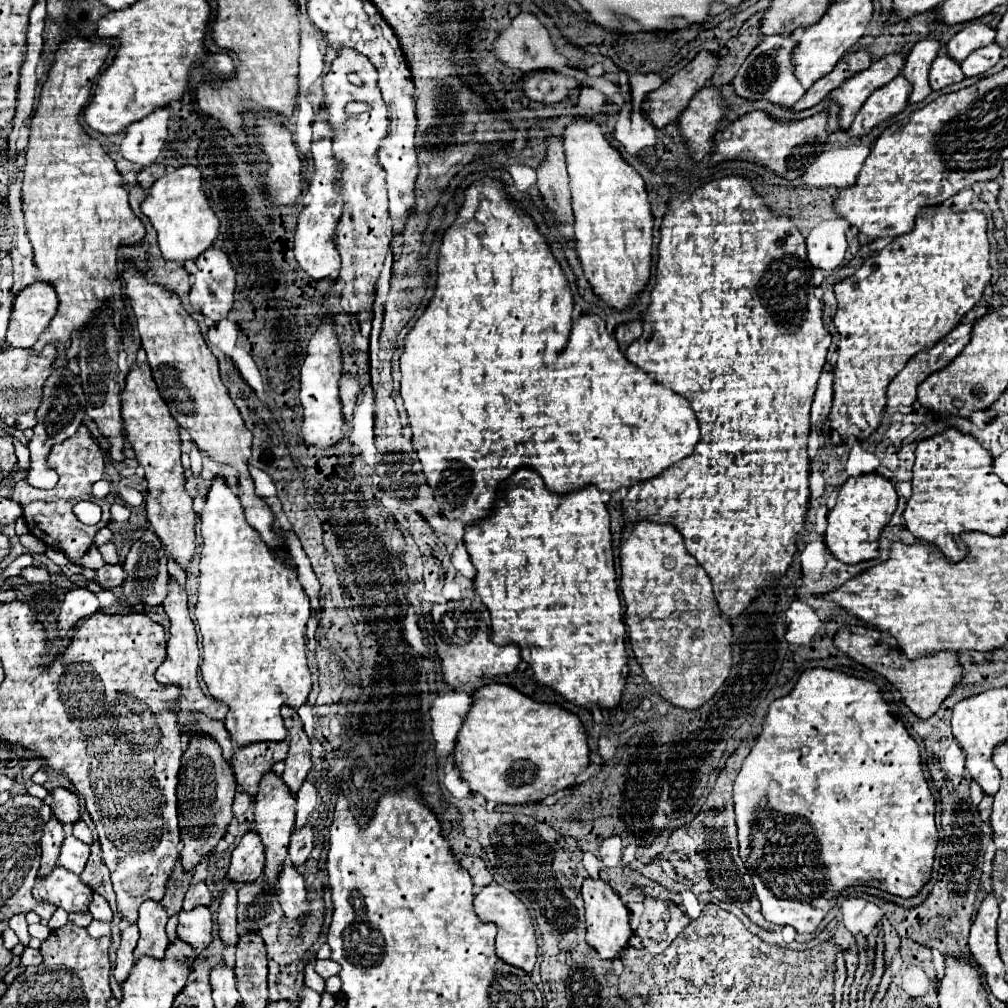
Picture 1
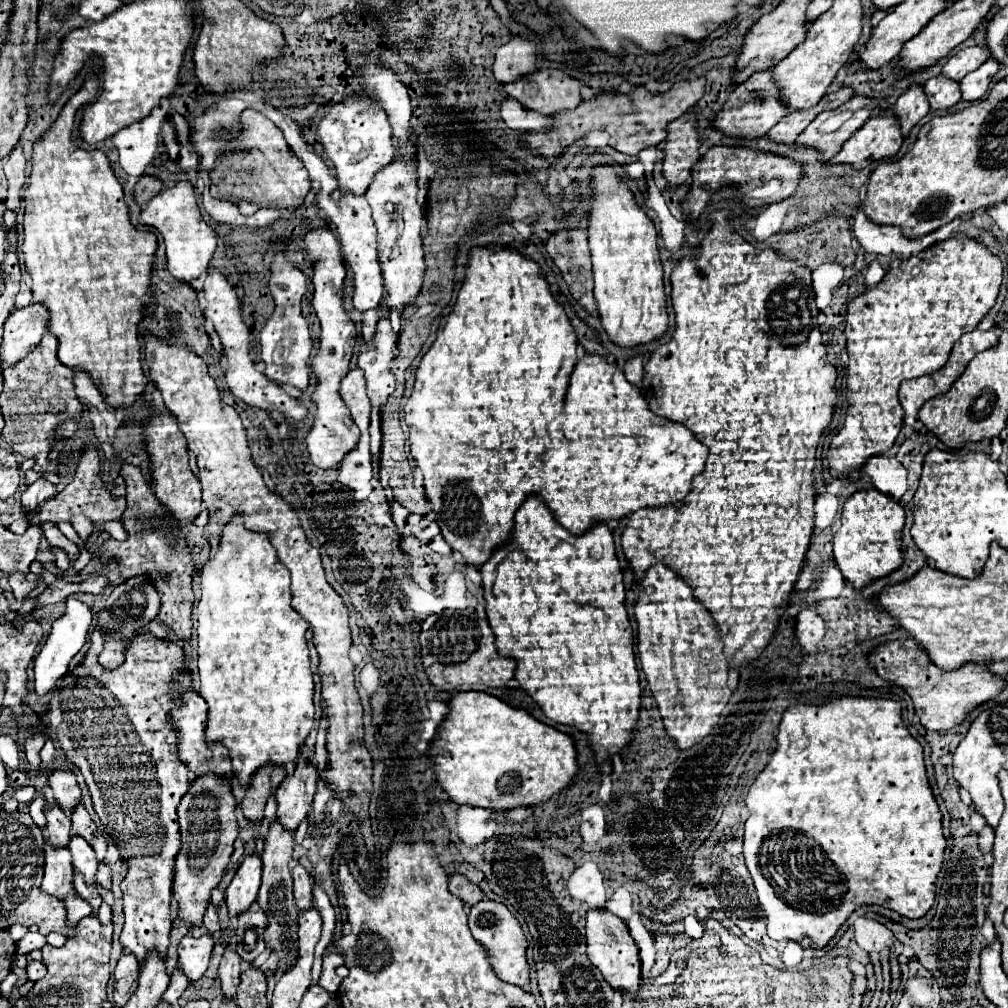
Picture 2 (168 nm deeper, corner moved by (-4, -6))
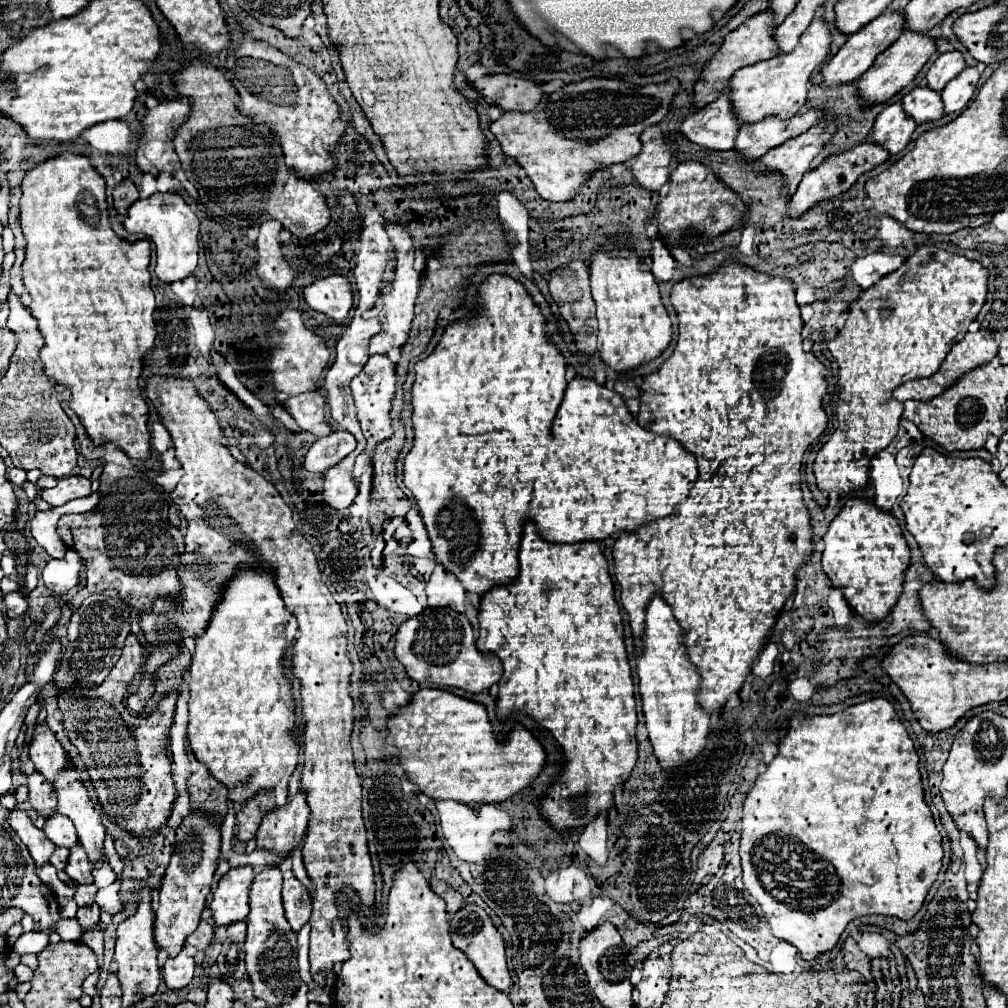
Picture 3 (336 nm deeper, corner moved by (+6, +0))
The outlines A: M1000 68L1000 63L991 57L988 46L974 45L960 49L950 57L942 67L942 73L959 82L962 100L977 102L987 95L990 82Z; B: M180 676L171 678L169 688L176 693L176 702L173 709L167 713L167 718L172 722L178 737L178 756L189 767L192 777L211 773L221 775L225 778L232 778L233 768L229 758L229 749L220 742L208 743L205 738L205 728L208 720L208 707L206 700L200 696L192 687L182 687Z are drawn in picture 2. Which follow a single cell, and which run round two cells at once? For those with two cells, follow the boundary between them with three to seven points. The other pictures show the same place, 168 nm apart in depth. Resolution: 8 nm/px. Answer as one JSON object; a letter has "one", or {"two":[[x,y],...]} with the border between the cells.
{"A":{"two":[[990,57],[986,58],[958,81]]},"B":"one"}

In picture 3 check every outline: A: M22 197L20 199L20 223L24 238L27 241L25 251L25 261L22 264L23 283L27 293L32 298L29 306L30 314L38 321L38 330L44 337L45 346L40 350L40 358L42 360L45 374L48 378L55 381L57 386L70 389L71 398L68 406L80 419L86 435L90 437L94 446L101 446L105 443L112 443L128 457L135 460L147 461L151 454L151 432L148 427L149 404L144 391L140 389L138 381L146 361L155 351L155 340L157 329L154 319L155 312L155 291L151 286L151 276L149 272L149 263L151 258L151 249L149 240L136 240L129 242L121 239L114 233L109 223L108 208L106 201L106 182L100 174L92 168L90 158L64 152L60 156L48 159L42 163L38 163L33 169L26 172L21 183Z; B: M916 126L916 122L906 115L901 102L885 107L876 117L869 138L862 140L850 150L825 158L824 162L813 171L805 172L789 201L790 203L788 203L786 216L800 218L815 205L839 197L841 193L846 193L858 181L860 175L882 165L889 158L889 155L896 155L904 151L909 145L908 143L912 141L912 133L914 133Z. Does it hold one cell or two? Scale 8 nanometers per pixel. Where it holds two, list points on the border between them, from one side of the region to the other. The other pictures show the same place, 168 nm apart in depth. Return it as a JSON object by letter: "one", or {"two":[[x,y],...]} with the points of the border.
{"A":"one","B":{"two":[[868,139],[881,145],[889,154]]}}

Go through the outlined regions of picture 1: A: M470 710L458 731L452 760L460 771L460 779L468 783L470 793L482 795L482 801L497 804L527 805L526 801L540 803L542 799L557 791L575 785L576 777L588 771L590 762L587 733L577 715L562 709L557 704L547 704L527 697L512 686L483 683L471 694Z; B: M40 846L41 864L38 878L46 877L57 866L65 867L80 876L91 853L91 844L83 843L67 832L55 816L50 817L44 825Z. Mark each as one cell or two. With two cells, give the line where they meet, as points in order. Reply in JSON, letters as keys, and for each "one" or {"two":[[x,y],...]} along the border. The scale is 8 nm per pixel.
{"A":"one","B":{"two":[[66,831],[57,856],[57,865]]}}

